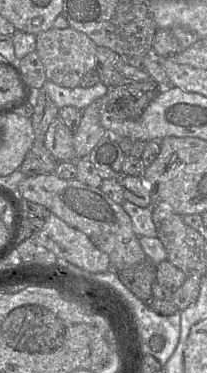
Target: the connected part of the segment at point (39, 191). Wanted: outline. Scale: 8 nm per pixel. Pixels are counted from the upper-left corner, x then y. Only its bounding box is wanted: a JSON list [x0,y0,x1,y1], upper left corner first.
[18,173,146,272]

